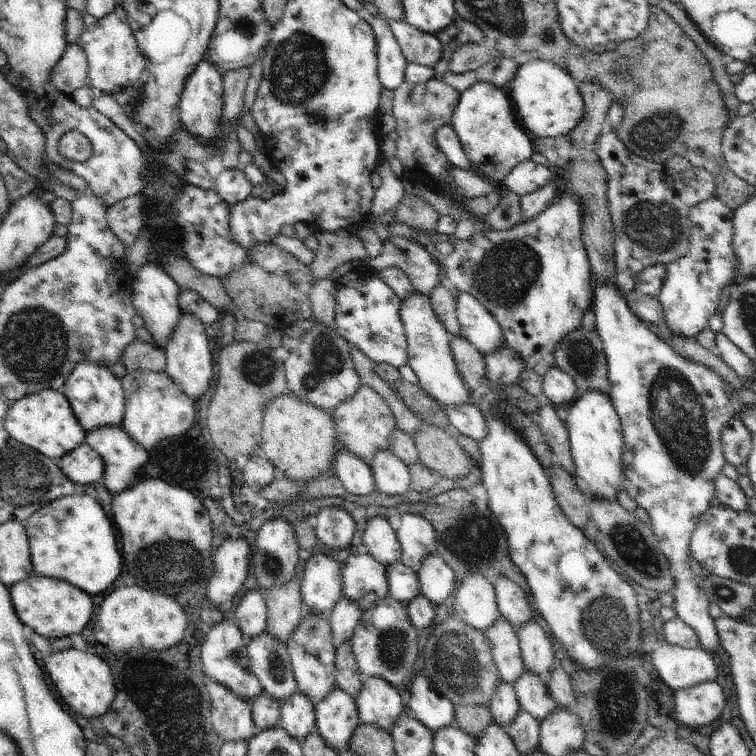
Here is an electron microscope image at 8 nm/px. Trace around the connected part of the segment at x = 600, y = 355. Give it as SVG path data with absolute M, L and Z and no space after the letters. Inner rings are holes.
M584 327L568 336L564 336L564 340L556 346L554 352L556 358L556 367L562 372L568 374L577 384L577 394L582 396L586 392L602 392L604 396L610 396L610 380L608 378L608 356L604 352L604 344L596 331L586 330Z

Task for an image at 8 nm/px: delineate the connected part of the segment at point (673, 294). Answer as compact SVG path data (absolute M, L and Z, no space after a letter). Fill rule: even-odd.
M717 197L700 202L692 208L689 218L692 222L689 240L692 248L686 256L666 265L666 276L662 292L657 296L662 304L664 320L670 332L684 340L695 339L708 326L710 317L719 311L722 290L734 283L737 272L737 254L732 248L734 213Z

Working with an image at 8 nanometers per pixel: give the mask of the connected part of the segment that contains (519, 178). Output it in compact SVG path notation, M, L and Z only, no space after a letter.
M531 159L518 164L503 180L511 194L523 197L546 186L552 180L553 169L536 164Z

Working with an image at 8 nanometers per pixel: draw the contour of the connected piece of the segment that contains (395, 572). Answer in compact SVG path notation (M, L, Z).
M392 562L385 567L387 586L390 597L400 604L407 606L420 592L419 578L416 572L406 564Z

